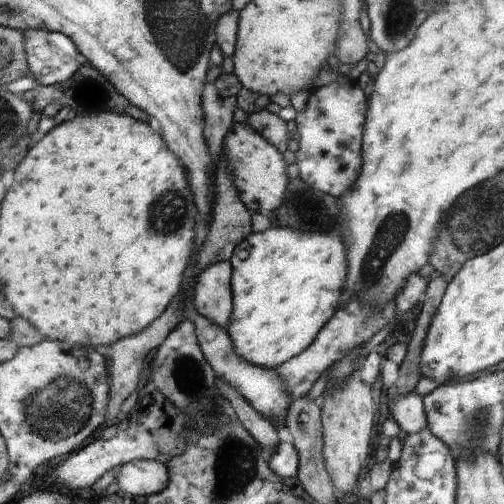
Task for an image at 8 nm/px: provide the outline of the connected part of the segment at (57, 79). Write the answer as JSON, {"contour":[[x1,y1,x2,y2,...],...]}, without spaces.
{"contour":[[31,30,25,32,28,36,26,44,28,44,28,55,32,73,38,76,41,85,63,84,67,80,71,80,78,70,80,70,81,62,78,54,82,55,78,44,62,32,52,32,52,30]]}

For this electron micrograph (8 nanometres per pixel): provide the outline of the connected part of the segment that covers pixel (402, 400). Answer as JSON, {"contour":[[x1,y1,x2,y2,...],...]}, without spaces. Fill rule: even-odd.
{"contour":[[415,392,398,396,394,402,389,402,391,418,406,434,420,432,427,427,427,414,424,411,423,397]]}

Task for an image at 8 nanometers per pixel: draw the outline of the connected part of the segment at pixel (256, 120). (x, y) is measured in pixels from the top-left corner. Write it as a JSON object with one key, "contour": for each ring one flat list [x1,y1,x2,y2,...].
{"contour":[[260,110,248,115,246,122,256,133,262,134,272,145,275,145,280,152,288,149,286,122,280,116,267,110]]}

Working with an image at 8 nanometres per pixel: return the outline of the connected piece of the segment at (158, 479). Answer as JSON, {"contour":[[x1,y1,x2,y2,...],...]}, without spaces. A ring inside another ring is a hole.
{"contour":[[136,458,134,462,128,462,116,468,116,479,118,480,117,484,121,490,128,492,128,494,134,497,148,498,152,496,152,494,159,494,168,488,171,474,168,466,158,460]]}

